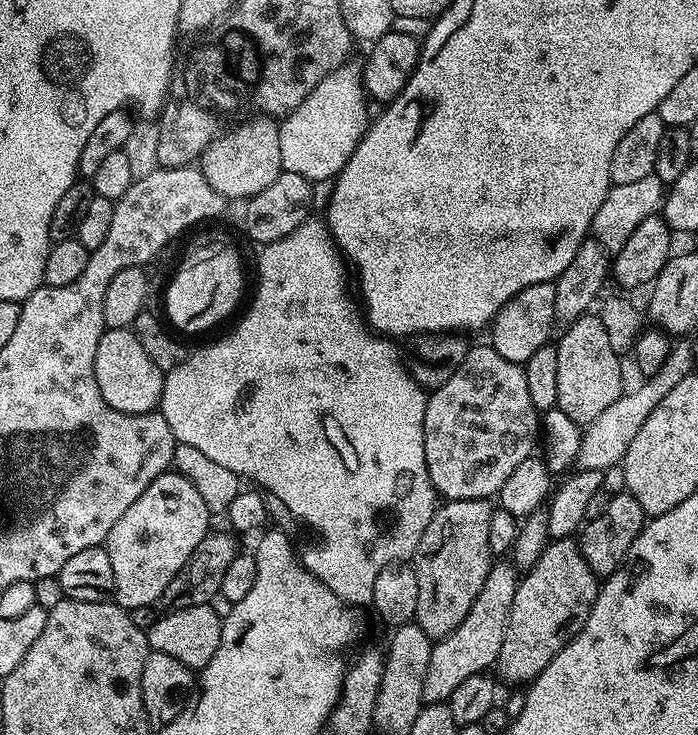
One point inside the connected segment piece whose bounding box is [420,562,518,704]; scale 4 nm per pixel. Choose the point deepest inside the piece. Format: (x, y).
(473, 646)

